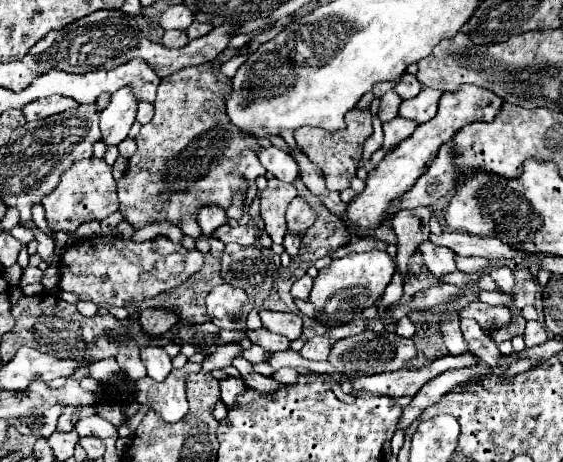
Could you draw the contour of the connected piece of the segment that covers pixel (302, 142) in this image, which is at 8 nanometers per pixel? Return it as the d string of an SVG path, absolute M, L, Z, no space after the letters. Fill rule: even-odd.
M357 107L351 109L345 115L345 123L347 123L347 127L343 131L325 131L325 129L317 129L317 127L299 127L295 131L297 145L307 153L307 157L313 163L317 163L323 169L327 189L335 189L335 191L343 191L351 185L351 179L355 177L357 163L359 163L361 153L363 153L363 143L373 133L369 109L363 109L363 111Z

